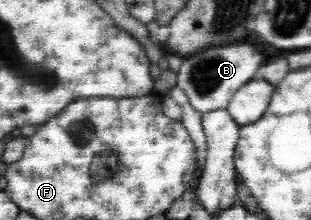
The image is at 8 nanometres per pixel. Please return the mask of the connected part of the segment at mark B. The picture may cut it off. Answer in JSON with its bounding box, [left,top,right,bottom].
[176,42,262,115]

